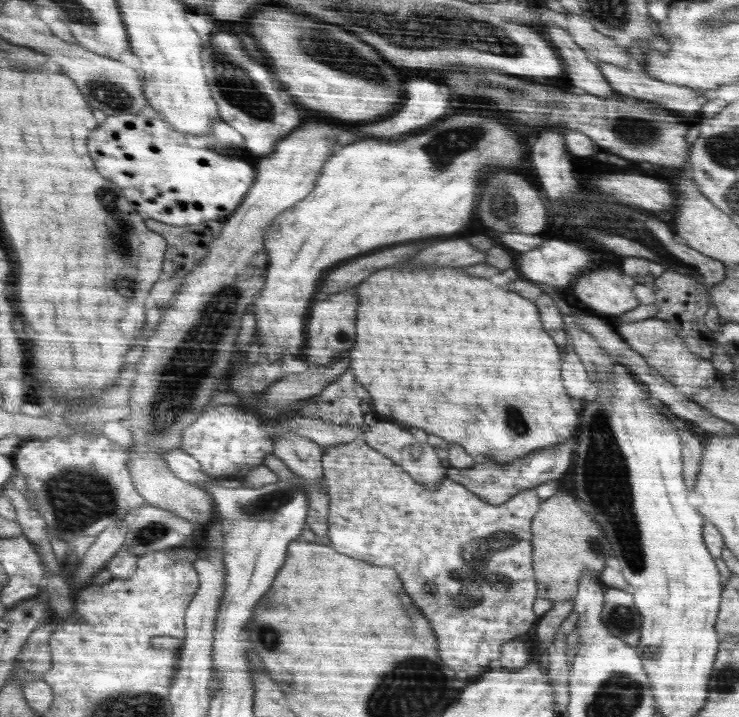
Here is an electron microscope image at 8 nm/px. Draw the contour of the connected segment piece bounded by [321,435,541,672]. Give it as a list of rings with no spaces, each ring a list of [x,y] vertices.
[[[363,435],[360,437],[348,442],[348,443],[340,443],[338,445],[330,445],[329,447],[325,447],[323,449],[323,457],[321,458],[323,464],[323,476],[326,478],[326,492],[328,492],[328,498],[330,498],[330,509],[328,509],[328,523],[329,523],[329,539],[330,545],[336,552],[344,553],[346,556],[355,557],[358,560],[369,562],[372,565],[376,566],[388,566],[395,569],[401,580],[403,580],[403,585],[405,588],[405,593],[408,593],[409,596],[416,596],[416,604],[420,604],[420,608],[424,608],[424,610],[420,610],[420,612],[428,612],[428,616],[432,616],[432,618],[427,618],[430,625],[436,624],[436,626],[432,626],[432,629],[436,630],[438,634],[436,634],[436,638],[440,638],[440,648],[444,648],[444,660],[448,660],[448,666],[450,668],[454,668],[456,670],[478,670],[478,668],[484,668],[484,666],[490,666],[494,660],[498,660],[498,654],[500,654],[500,646],[503,646],[506,642],[510,641],[510,638],[514,638],[516,634],[525,634],[526,630],[530,630],[530,626],[536,622],[536,614],[534,610],[534,600],[536,599],[536,577],[534,576],[534,565],[532,565],[532,552],[533,552],[533,544],[532,544],[532,518],[536,516],[536,512],[538,512],[538,508],[541,506],[540,498],[536,496],[536,492],[534,492],[533,488],[530,490],[524,490],[518,492],[514,498],[508,500],[508,503],[500,504],[500,506],[496,506],[496,504],[488,504],[487,501],[482,500],[479,496],[476,496],[475,493],[470,492],[467,488],[464,488],[464,485],[458,484],[458,482],[454,480],[450,480],[450,478],[444,478],[436,489],[428,488],[428,486],[424,486],[424,484],[418,484],[418,482],[412,478],[407,472],[404,472],[404,469],[401,468],[400,465],[396,464],[392,459],[384,456],[384,454],[374,450],[374,448],[370,447],[368,443],[364,442]]]

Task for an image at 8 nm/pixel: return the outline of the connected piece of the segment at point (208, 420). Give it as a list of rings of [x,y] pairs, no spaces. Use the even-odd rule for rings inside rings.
[[[212,406],[183,431],[180,448],[200,461],[202,471],[215,477],[242,481],[250,470],[264,464],[266,456],[274,452],[274,443],[266,437],[265,425],[258,415],[244,407]]]

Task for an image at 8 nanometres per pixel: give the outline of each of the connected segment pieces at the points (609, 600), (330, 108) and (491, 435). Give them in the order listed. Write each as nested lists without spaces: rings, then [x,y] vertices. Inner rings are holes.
[[[609,588],[603,595],[605,608],[602,620],[612,635],[625,644],[636,647],[640,639],[641,617],[635,608],[634,597],[623,589]]]
[[[266,6],[264,10],[256,10],[248,18],[248,30],[272,60],[278,80],[286,84],[286,92],[294,96],[300,106],[312,112],[334,114],[332,118],[344,122],[374,122],[390,116],[404,102],[406,88],[400,82],[396,68],[380,58],[372,46],[364,44],[354,34],[334,24],[314,22],[308,16],[298,16],[284,8]],[[320,86],[322,96],[330,88],[332,94],[328,96],[328,100],[318,100],[316,92],[320,90]]]
[[[392,266],[382,272],[374,272],[366,282],[360,284],[360,306],[358,306],[358,320],[356,320],[356,344],[354,350],[350,350],[349,368],[353,371],[355,380],[358,380],[364,390],[368,392],[370,400],[374,402],[376,414],[380,414],[384,420],[400,422],[404,426],[420,428],[428,434],[440,436],[442,440],[450,444],[460,444],[466,454],[474,457],[484,456],[484,459],[494,460],[500,466],[506,462],[512,462],[516,458],[522,458],[526,454],[538,452],[542,448],[552,448],[556,444],[568,442],[570,436],[578,428],[578,410],[572,408],[572,398],[566,394],[566,386],[560,378],[560,350],[555,339],[546,330],[542,330],[540,324],[539,309],[530,300],[510,292],[496,288],[494,284],[488,284],[488,280],[472,278],[456,268],[436,268],[436,270],[422,270],[412,268],[406,270],[402,266]]]

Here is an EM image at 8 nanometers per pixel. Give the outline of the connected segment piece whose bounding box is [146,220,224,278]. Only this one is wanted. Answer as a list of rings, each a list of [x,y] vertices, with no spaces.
[[[148,220],[146,225],[163,236],[167,242],[168,256],[164,257],[163,264],[164,274],[168,278],[183,278],[190,273],[202,261],[208,246],[218,237],[224,226],[220,220],[204,222],[198,226],[182,226],[182,228],[166,228],[164,224],[154,220]]]

